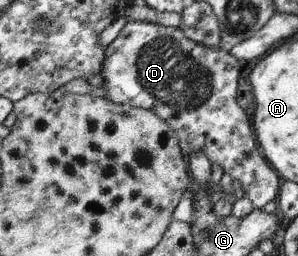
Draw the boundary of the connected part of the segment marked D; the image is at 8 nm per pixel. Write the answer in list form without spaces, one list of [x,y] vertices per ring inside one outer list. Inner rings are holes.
[[[127,22],[105,51],[99,74],[108,101],[156,111],[175,131],[183,155],[206,154],[211,164],[220,165],[242,185],[254,209],[276,201],[280,177],[262,157],[246,112],[236,100],[243,62],[222,46],[211,48],[188,39],[180,28],[146,22]]]

